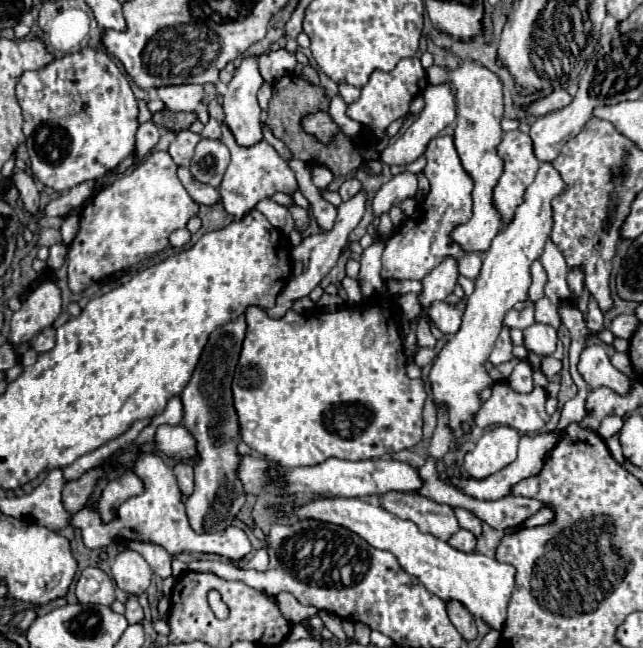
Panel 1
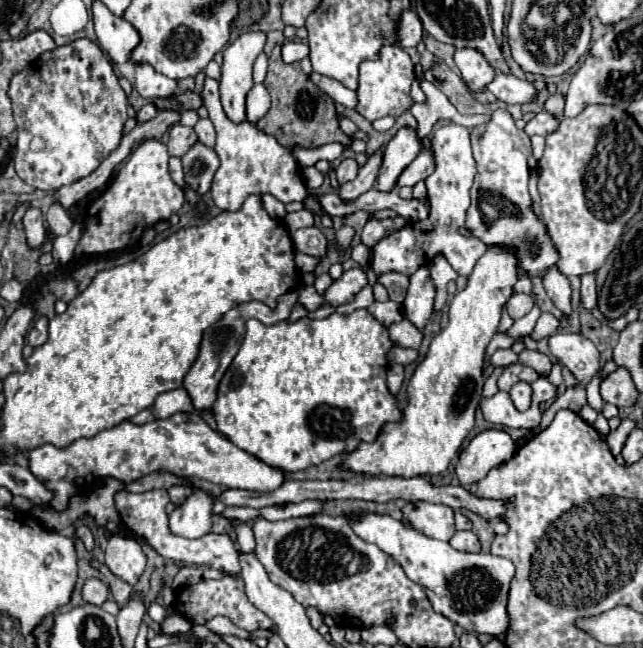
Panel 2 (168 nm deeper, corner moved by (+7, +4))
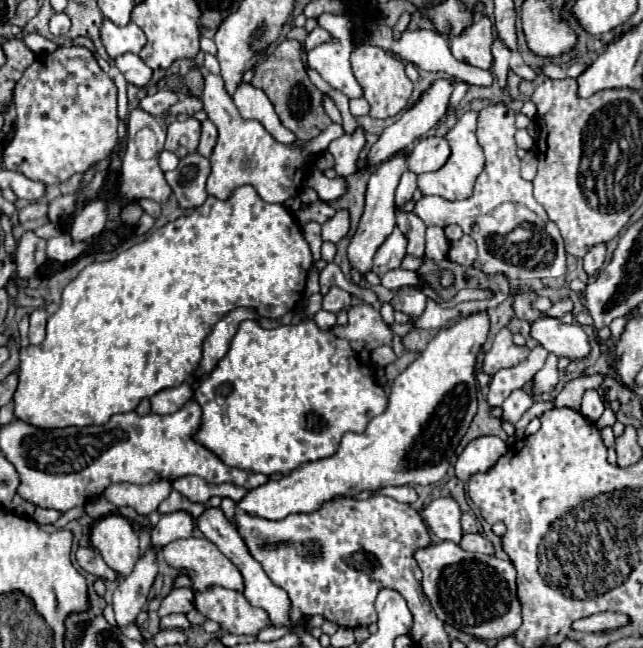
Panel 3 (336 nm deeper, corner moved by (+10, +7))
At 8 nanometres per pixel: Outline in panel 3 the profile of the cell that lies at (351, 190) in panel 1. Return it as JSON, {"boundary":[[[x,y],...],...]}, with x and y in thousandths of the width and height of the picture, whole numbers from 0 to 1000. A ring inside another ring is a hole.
{"boundary":[[[554,198],[547,207],[532,207],[529,213],[516,216],[510,225],[510,235],[519,241],[519,262],[526,272],[544,272],[554,265],[554,247],[569,222],[566,201]]]}

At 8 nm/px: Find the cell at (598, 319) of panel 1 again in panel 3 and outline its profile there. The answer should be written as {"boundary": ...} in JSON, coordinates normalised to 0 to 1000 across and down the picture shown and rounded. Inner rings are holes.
{"boundary":[[[927,377],[927,380],[921,380],[911,389],[911,395],[908,395],[908,417],[911,417],[914,426],[930,420],[930,414],[939,404],[939,392],[942,392],[942,377]]]}

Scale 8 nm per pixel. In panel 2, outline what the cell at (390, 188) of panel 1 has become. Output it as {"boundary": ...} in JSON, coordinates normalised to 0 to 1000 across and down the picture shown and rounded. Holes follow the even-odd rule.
{"boundary":[[[661,230],[661,233],[655,233],[652,242],[621,270],[617,289],[642,289],[649,279],[664,276],[673,261],[677,261],[677,255],[673,255],[670,236],[667,236],[667,230]]]}

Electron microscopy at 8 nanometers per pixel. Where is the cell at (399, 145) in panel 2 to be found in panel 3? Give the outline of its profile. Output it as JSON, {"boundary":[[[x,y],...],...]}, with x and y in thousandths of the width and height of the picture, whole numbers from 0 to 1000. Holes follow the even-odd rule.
{"boundary":[[[610,241],[607,247],[594,250],[585,265],[575,272],[572,281],[572,293],[569,293],[569,321],[566,330],[560,336],[554,364],[544,370],[541,380],[541,401],[544,410],[551,417],[557,417],[563,426],[569,426],[579,417],[579,398],[585,392],[585,386],[591,383],[591,377],[610,361],[613,349],[616,349],[616,333],[613,333],[613,293],[619,287],[619,278],[625,272],[625,265],[631,262],[631,244],[628,241]]]}

